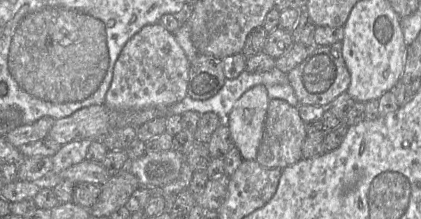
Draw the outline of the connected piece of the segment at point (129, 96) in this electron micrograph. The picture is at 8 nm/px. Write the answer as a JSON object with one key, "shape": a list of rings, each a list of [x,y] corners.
{"shape":[[[159,22],[143,26],[125,44],[113,69],[104,104],[115,110],[170,106],[188,94],[190,61],[174,34]]]}

